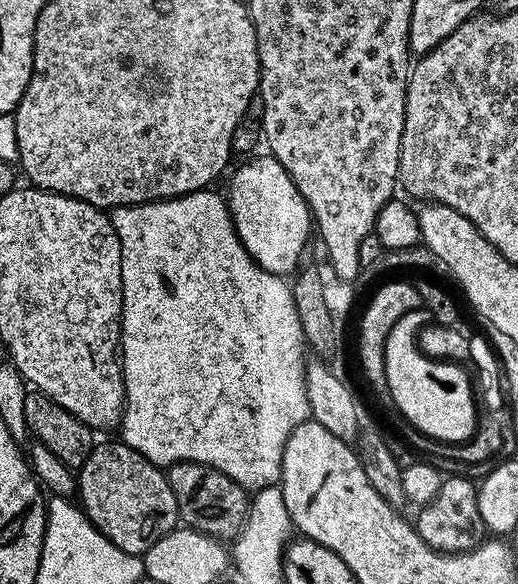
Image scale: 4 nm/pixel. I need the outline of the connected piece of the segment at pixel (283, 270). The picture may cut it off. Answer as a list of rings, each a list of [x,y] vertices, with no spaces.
[[[264,157],[264,159],[248,158],[235,172],[232,170],[231,188],[225,191],[227,207],[231,210],[231,220],[235,226],[237,237],[241,241],[241,245],[245,245],[245,249],[253,257],[253,261],[257,261],[257,265],[261,265],[261,269],[265,269],[274,275],[290,276],[292,272],[299,266],[299,258],[308,250],[307,238],[313,235],[313,220],[311,210],[307,208],[307,203],[301,197],[301,193],[297,189],[297,185],[293,185],[293,181],[289,177],[289,173],[285,173],[285,169],[275,159]]]

